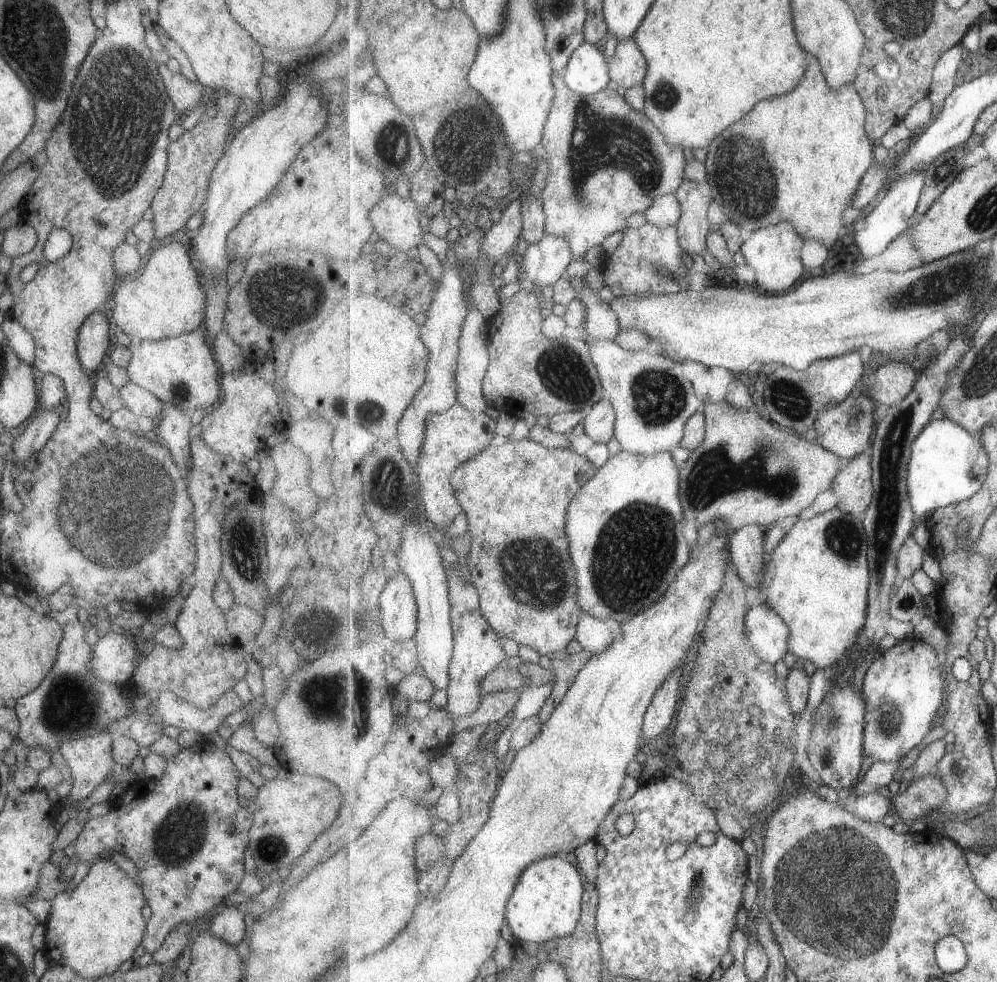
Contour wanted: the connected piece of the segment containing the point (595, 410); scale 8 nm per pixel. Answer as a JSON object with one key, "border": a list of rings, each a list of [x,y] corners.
{"border":[[[604,396],[587,411],[583,420],[584,432],[594,443],[609,443],[615,436],[616,412],[609,396]]]}

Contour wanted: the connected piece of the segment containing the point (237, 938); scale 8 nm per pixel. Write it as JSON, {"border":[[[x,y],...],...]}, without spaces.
{"border":[[[223,903],[211,919],[209,932],[213,937],[220,939],[223,943],[237,946],[244,936],[244,914],[237,910],[236,904]]]}

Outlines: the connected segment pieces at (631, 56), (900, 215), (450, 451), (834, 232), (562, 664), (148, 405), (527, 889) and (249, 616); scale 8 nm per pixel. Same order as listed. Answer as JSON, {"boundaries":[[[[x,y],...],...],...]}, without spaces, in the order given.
{"boundaries":[[[[634,37],[617,44],[609,65],[613,82],[627,90],[643,83],[648,73],[648,60]]],[[[925,169],[909,173],[906,177],[895,181],[882,196],[882,201],[864,218],[863,222],[852,228],[853,238],[861,253],[862,260],[868,260],[881,254],[904,230],[911,226],[910,220],[916,214],[925,183]]],[[[461,403],[439,414],[436,410],[427,417],[426,437],[417,465],[420,495],[431,523],[445,531],[453,520],[464,512],[452,485],[452,474],[461,465],[481,454],[497,436],[497,421],[485,413],[471,412]]],[[[815,56],[809,57],[808,72],[801,79],[800,85],[781,96],[781,98],[769,98],[765,102],[759,102],[753,112],[745,115],[743,120],[732,124],[729,130],[725,130],[723,134],[719,134],[717,138],[710,144],[708,148],[708,156],[706,159],[706,167],[708,170],[708,184],[711,190],[712,198],[719,204],[720,210],[726,214],[729,220],[735,224],[749,229],[752,232],[767,228],[769,225],[779,224],[781,221],[791,221],[796,231],[806,240],[818,239],[828,248],[833,248],[835,242],[839,240],[839,236],[846,231],[843,226],[843,212],[852,206],[856,192],[859,190],[861,179],[868,173],[868,170],[875,164],[875,154],[873,154],[874,143],[869,138],[868,130],[866,129],[867,112],[865,112],[865,104],[863,104],[863,97],[859,96],[859,92],[855,90],[853,83],[845,85],[840,91],[833,90],[828,83],[824,70],[822,69],[820,60]]],[[[582,650],[569,656],[556,656],[553,662],[554,674],[556,676],[552,696],[559,704],[569,687],[575,682],[583,667],[591,660],[594,654],[591,651]]],[[[126,381],[119,392],[127,407],[134,415],[146,416],[157,420],[162,409],[160,400],[148,390],[131,381]]],[[[563,856],[542,858],[529,865],[520,876],[507,904],[506,920],[515,940],[521,939],[543,946],[554,938],[571,936],[582,915],[586,881],[583,872],[579,872],[575,863]]],[[[237,602],[224,611],[224,619],[232,641],[240,645],[246,644],[257,633],[260,633],[263,623],[261,615],[258,615],[252,608],[239,605]]]]}

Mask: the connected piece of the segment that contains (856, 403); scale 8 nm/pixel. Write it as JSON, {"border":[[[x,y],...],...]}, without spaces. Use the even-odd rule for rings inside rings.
{"border":[[[865,390],[859,396],[849,395],[844,401],[829,405],[816,420],[815,441],[827,450],[838,454],[840,457],[852,459],[853,456],[859,456],[865,452],[869,445],[871,446],[871,436],[873,434],[873,424],[875,424],[875,404],[871,402],[870,396],[865,396]],[[855,412],[855,416],[851,414]]]}

